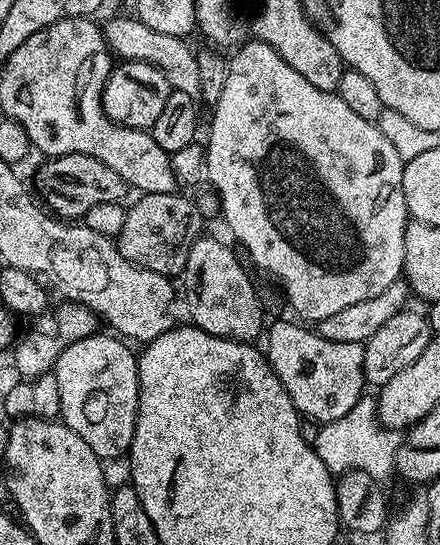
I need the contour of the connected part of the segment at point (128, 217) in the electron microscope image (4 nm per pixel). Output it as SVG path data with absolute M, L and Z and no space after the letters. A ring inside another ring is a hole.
M181 192L141 194L138 199L133 207L129 206L126 209L122 230L116 234L115 243L118 252L134 265L150 269L151 272L168 276L180 275L187 264L189 249L195 241L194 203L188 202Z

